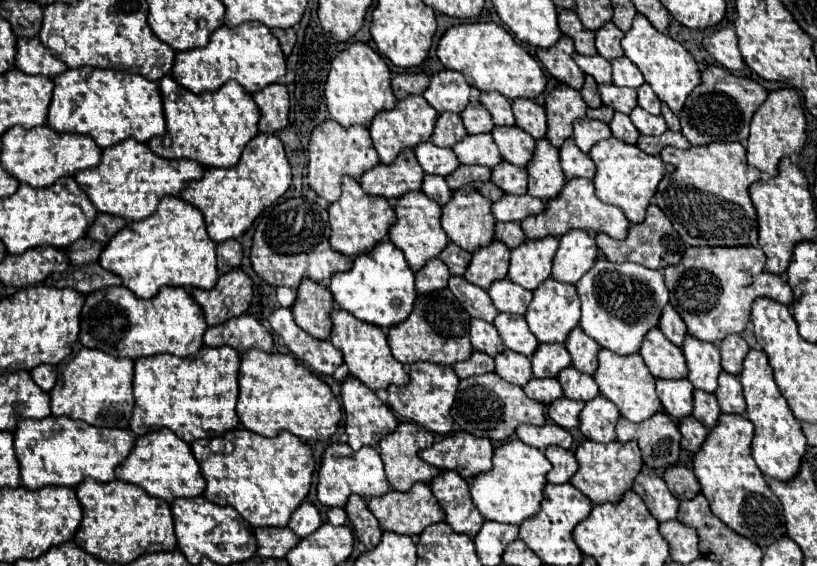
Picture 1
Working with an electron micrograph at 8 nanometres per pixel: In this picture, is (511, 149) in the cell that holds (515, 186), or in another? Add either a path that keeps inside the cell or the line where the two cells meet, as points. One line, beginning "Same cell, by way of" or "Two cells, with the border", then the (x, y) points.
Two cells, with the border (505, 160), (508, 161), (508, 163), (512, 163), (512, 165), (517, 165), (518, 167), (526, 168)

